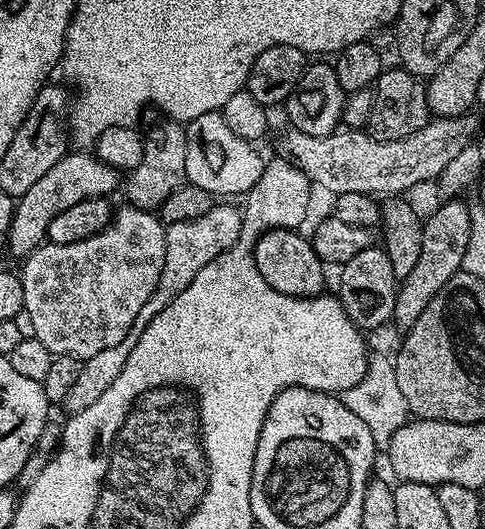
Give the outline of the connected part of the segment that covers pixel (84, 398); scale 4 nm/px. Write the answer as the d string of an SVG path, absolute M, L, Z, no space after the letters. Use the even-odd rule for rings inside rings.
M214 203L213 208L208 210L203 217L194 218L191 221L177 221L166 227L165 261L163 274L159 274L157 289L151 294L151 298L147 298L127 338L123 338L119 346L107 346L107 350L99 350L99 354L91 354L91 358L81 361L79 379L75 382L75 386L71 386L70 393L63 401L66 413L72 414L79 410L87 410L87 406L91 406L91 402L95 402L95 398L99 398L99 394L103 394L103 390L107 390L107 386L111 386L111 382L119 378L119 373L122 372L123 365L127 362L127 354L135 350L135 342L139 342L139 334L143 334L151 318L155 318L155 314L159 314L159 310L168 306L180 292L187 290L187 286L191 286L191 282L197 280L197 276L205 270L207 265L214 263L222 256L223 250L233 247L233 243L239 236L242 213L237 208L233 209L229 204L232 203Z

